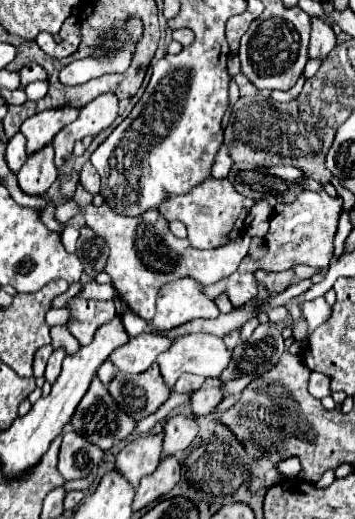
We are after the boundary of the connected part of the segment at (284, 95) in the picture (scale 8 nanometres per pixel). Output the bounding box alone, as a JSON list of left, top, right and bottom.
[271,77,305,101]

